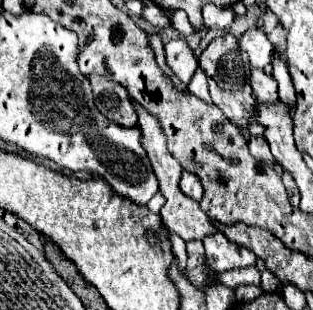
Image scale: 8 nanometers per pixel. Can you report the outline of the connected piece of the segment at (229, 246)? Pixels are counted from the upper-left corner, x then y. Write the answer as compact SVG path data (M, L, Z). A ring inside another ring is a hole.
M215 232L207 238L203 238L203 246L205 246L205 264L213 272L253 266L257 260L255 254L251 254L251 250L247 250L235 242L229 242L221 232Z

